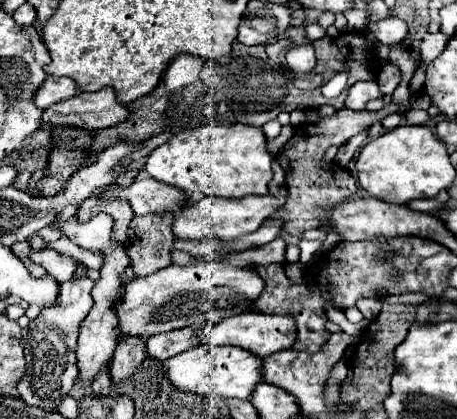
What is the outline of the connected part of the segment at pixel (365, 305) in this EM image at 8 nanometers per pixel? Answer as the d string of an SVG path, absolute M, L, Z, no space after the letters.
M359 299L357 301L357 309L363 313L365 319L375 319L375 315L379 315L381 311L381 301L379 299Z

